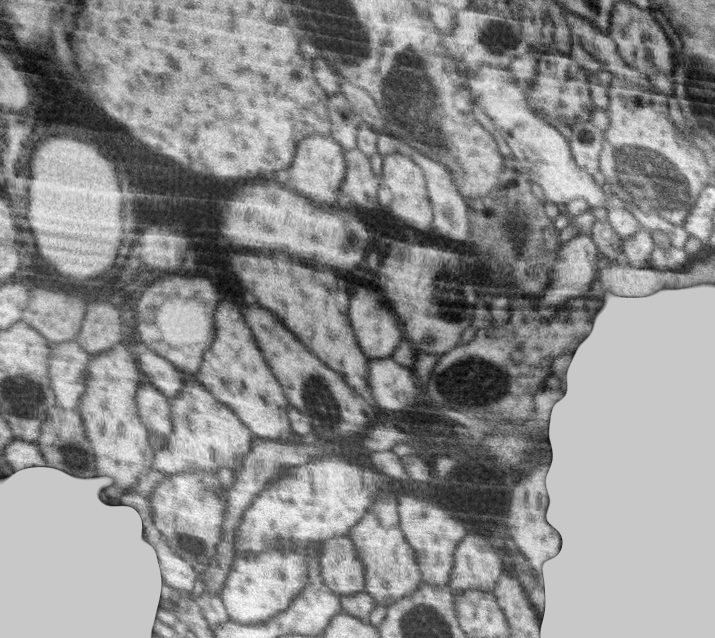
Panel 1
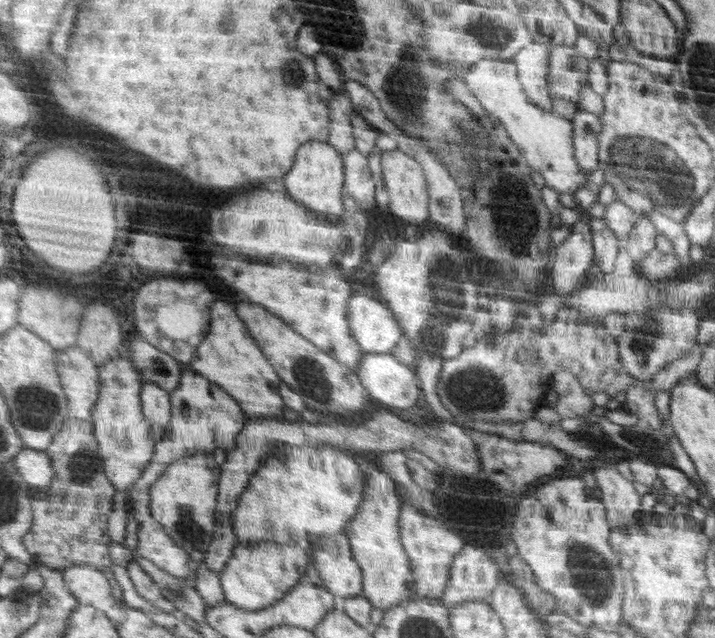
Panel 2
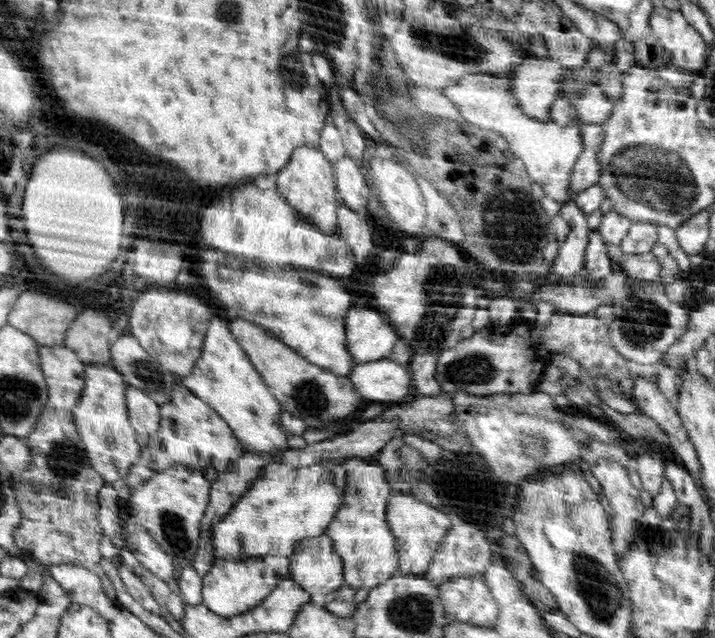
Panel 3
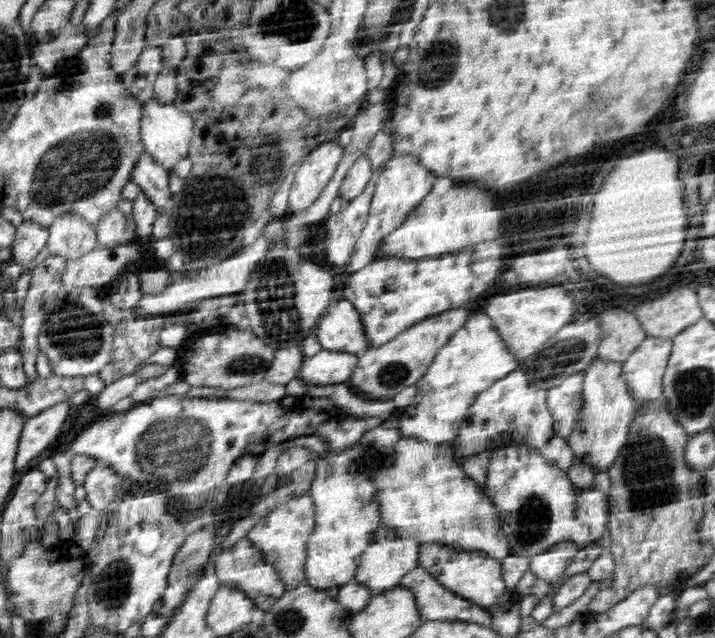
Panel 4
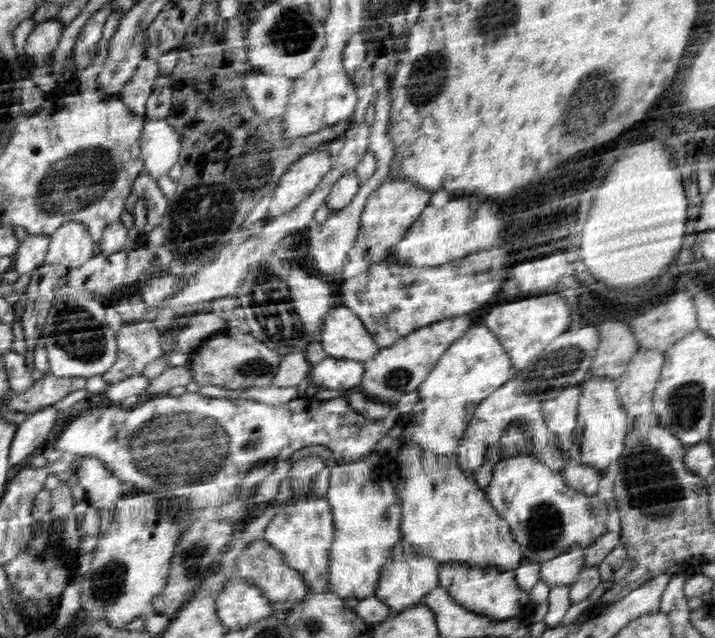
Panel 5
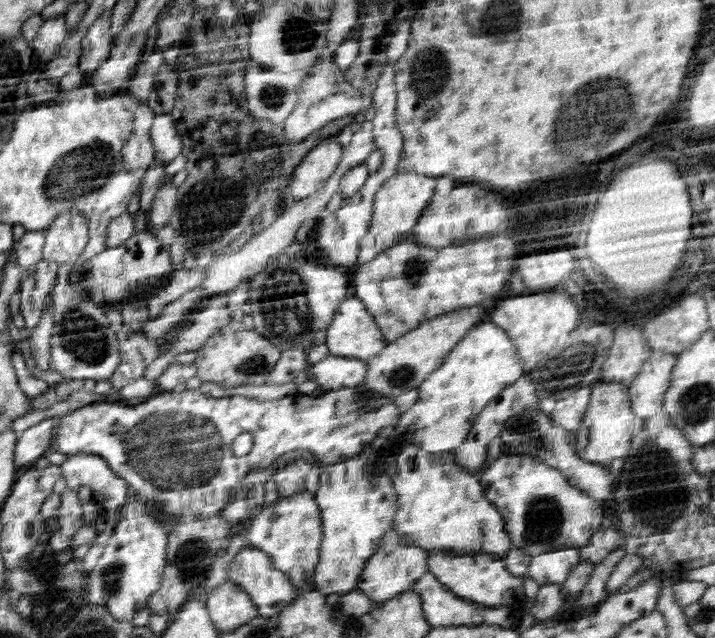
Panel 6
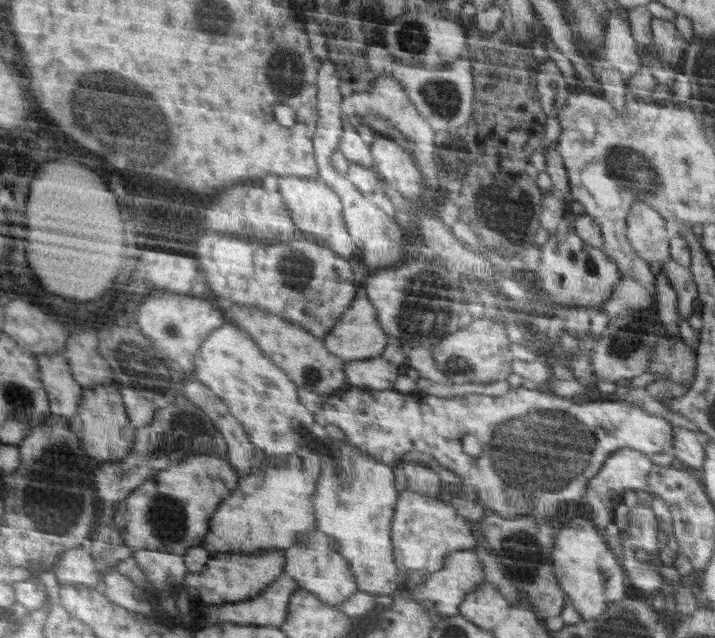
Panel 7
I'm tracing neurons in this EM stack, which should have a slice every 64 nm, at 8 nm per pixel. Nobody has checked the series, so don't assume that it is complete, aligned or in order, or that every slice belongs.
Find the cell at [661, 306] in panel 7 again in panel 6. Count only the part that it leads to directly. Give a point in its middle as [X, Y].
[39, 343]

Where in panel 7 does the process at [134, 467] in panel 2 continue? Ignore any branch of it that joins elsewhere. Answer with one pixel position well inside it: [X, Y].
[108, 434]

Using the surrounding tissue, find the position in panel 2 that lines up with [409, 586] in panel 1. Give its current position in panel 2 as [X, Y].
[405, 597]

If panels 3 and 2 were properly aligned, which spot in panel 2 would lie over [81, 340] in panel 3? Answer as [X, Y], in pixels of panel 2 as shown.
[90, 343]

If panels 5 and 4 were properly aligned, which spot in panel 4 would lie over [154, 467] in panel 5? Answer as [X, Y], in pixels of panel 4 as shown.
[149, 469]

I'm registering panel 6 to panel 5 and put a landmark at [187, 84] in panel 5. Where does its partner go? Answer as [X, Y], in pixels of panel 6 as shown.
[190, 80]

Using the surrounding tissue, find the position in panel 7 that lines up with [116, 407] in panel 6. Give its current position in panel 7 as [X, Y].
[598, 407]

